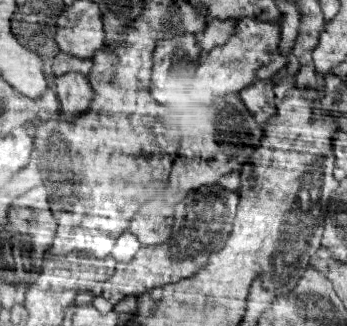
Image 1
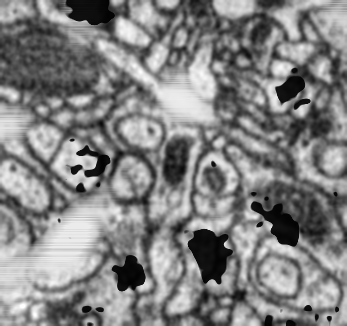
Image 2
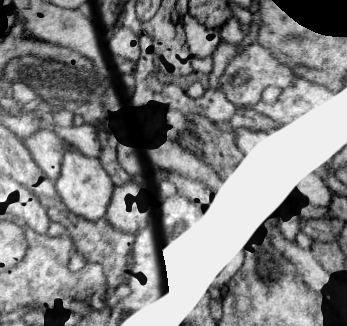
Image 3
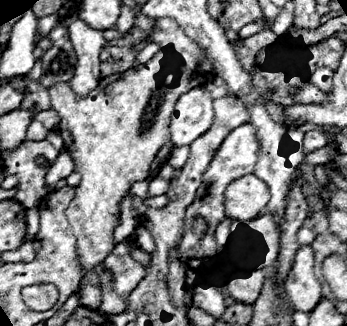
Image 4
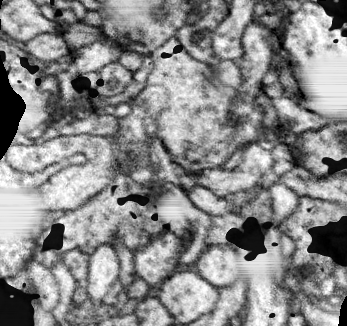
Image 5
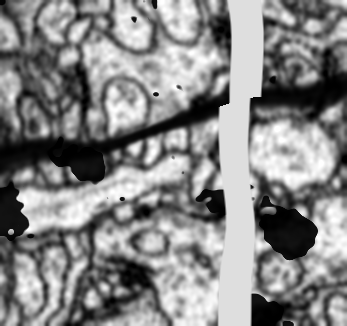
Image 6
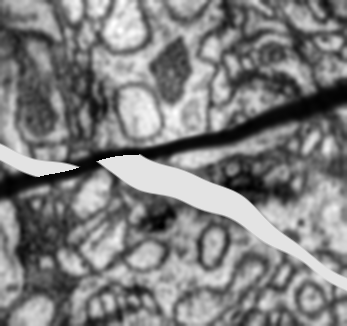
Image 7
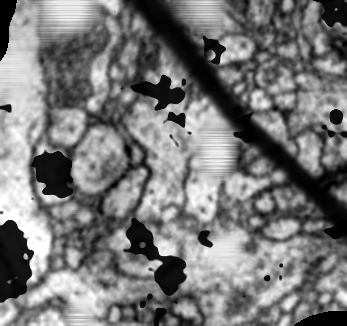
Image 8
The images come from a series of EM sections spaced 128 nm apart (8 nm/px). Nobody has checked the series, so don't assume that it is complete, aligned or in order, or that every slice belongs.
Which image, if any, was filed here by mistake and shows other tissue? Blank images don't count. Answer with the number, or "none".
1

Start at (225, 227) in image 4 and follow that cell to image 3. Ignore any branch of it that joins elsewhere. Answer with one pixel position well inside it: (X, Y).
(85, 139)

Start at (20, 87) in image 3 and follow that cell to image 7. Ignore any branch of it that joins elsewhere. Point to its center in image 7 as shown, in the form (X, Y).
(72, 5)

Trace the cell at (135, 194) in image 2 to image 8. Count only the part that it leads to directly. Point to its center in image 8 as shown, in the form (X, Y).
(120, 201)

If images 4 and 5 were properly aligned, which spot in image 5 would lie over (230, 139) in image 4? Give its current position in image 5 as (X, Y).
(251, 211)

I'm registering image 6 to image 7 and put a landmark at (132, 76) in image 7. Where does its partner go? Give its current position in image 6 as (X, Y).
(122, 72)

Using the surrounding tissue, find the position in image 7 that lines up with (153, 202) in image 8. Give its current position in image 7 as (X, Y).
(115, 211)

